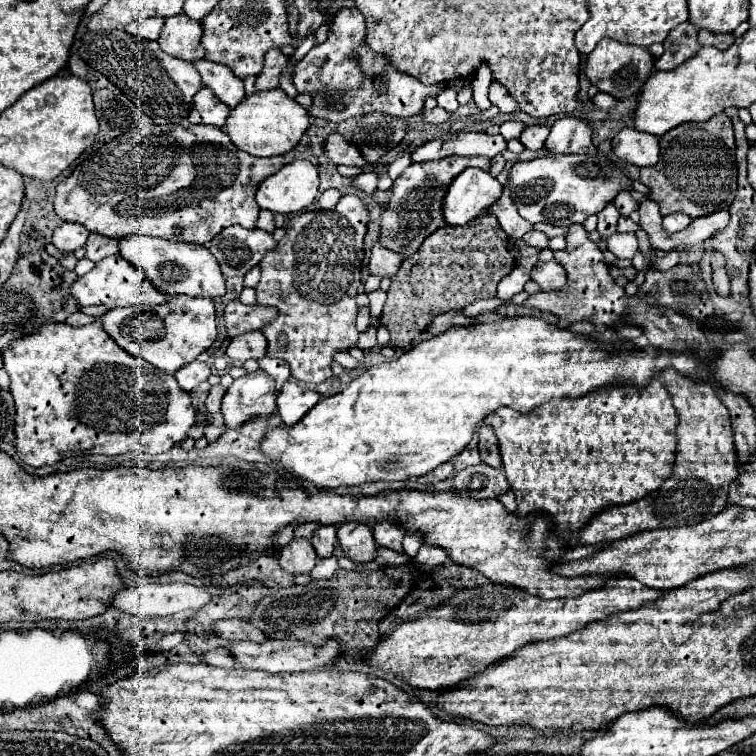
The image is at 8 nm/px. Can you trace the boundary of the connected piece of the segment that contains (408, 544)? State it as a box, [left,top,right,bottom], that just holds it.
[402,533,420,557]

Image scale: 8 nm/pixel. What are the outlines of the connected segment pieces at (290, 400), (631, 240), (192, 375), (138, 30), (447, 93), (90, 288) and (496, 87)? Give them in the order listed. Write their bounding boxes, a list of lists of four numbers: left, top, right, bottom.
[[278,381,322,427],[608,233,638,259],[176,361,210,393],[126,17,164,41],[438,87,458,113],[72,255,166,309],[490,83,518,113]]

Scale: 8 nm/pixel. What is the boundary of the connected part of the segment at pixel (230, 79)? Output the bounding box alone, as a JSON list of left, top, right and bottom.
[196,61,244,109]

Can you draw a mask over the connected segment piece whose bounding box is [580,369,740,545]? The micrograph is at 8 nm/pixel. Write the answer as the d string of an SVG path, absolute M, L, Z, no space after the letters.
M672 369L662 371L660 379L680 417L680 425L676 429L678 453L672 477L666 479L664 485L648 497L630 505L614 505L596 515L580 531L582 545L616 541L632 535L632 529L648 529L648 517L684 517L694 521L694 517L712 517L728 505L728 485L732 485L732 481L736 481L740 475L728 409L708 383L698 385L686 377L680 377L680 373Z

